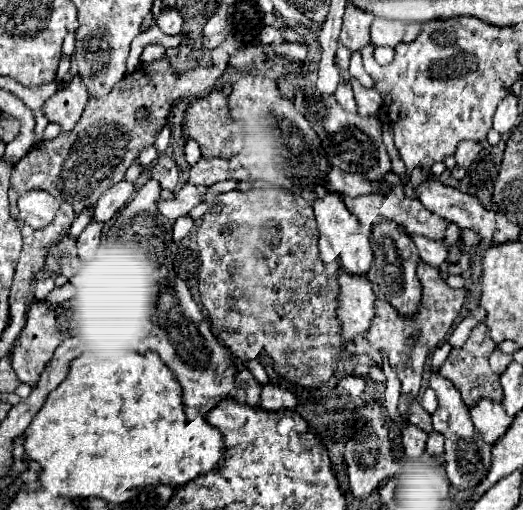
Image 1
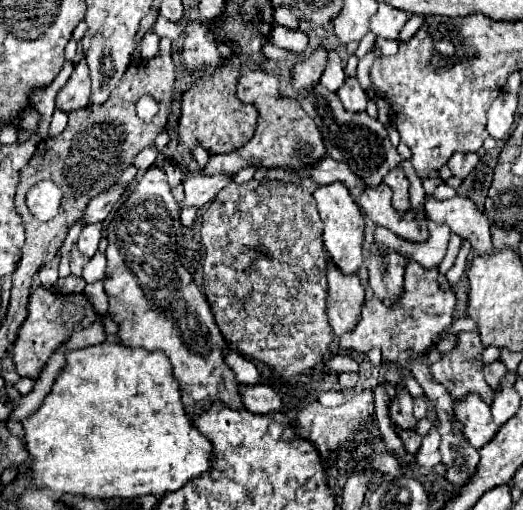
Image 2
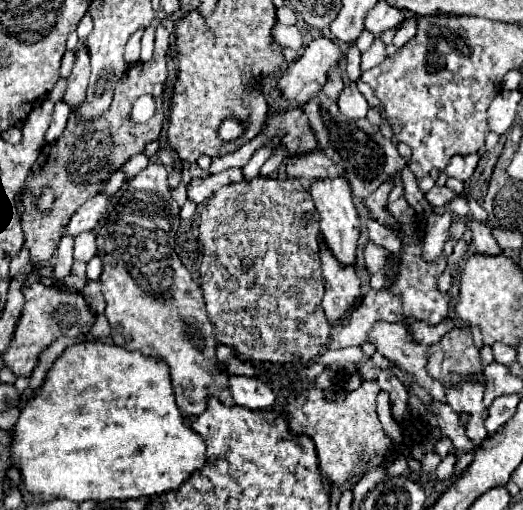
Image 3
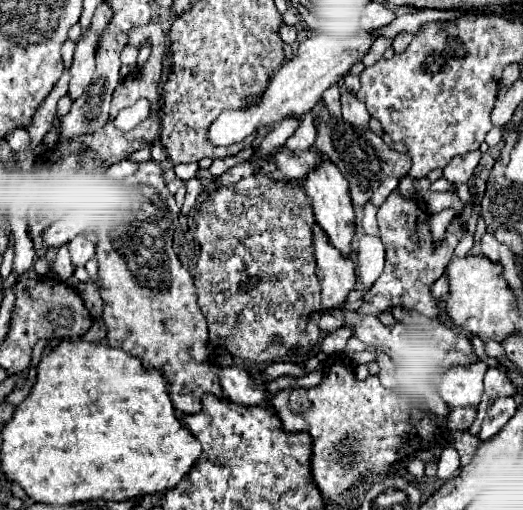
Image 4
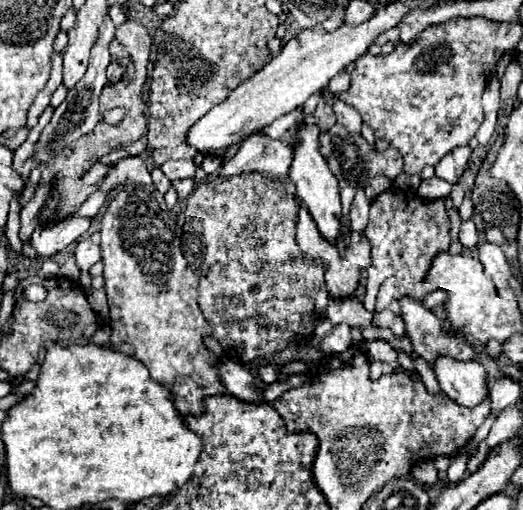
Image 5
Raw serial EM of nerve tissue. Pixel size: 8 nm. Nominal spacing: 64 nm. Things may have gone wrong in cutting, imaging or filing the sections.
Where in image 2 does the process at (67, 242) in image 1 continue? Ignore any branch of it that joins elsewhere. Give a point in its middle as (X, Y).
(77, 264)

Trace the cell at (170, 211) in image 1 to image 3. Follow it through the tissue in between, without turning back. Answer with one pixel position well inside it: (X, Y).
(200, 190)

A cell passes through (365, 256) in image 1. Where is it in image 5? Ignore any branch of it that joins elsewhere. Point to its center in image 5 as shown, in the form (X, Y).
(314, 186)

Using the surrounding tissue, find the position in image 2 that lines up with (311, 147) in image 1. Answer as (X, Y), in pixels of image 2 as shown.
(317, 140)

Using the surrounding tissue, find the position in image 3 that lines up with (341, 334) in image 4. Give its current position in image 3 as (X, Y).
(341, 334)

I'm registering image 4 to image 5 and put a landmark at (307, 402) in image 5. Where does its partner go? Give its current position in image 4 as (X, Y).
(297, 400)

